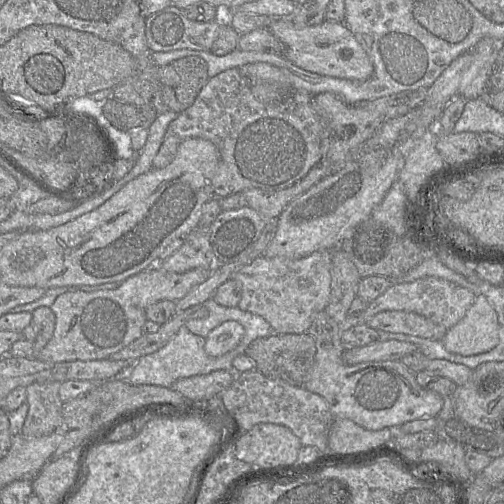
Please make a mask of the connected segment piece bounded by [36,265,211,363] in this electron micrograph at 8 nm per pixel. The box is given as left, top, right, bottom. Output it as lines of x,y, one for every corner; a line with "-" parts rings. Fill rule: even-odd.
154,265
126,278
116,289
67,291
59,295
50,307
55,314
53,336
36,358
47,363
107,359
143,334
148,305
161,300
178,301
210,274
211,270
203,268
173,273

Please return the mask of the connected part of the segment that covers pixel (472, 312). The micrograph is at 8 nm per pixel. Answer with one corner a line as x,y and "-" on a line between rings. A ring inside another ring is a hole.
477,295
465,315
447,330
442,342
451,353
481,354
497,346
499,327
495,309
484,295

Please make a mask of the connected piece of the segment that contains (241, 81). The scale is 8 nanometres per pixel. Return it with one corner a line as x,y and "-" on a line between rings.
234,67
208,79
194,103
178,113
164,134
162,144
154,157
153,168
168,166
178,147
187,138
203,138
213,142
219,150
219,162
212,179
213,196
223,199
246,189
276,191
285,189
303,178
322,159
324,121
312,107
314,96
292,88
289,83
253,83

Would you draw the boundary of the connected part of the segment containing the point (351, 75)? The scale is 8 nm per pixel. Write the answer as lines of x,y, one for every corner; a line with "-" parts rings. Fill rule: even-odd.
274,18
269,31
285,46
284,57
304,70
336,78
354,81
369,79
374,71
373,64
362,46
343,22
330,22
298,27
290,18

